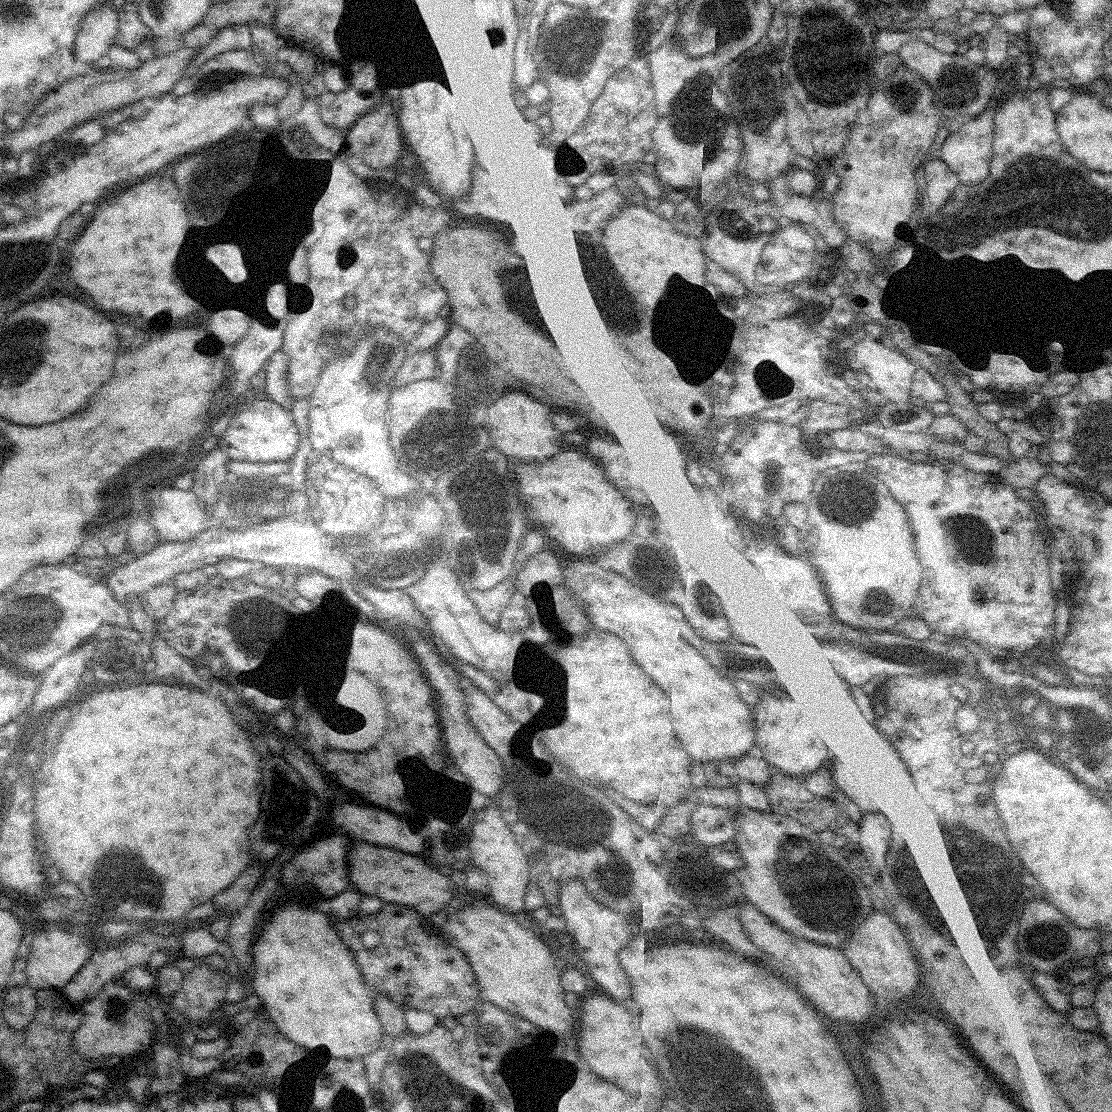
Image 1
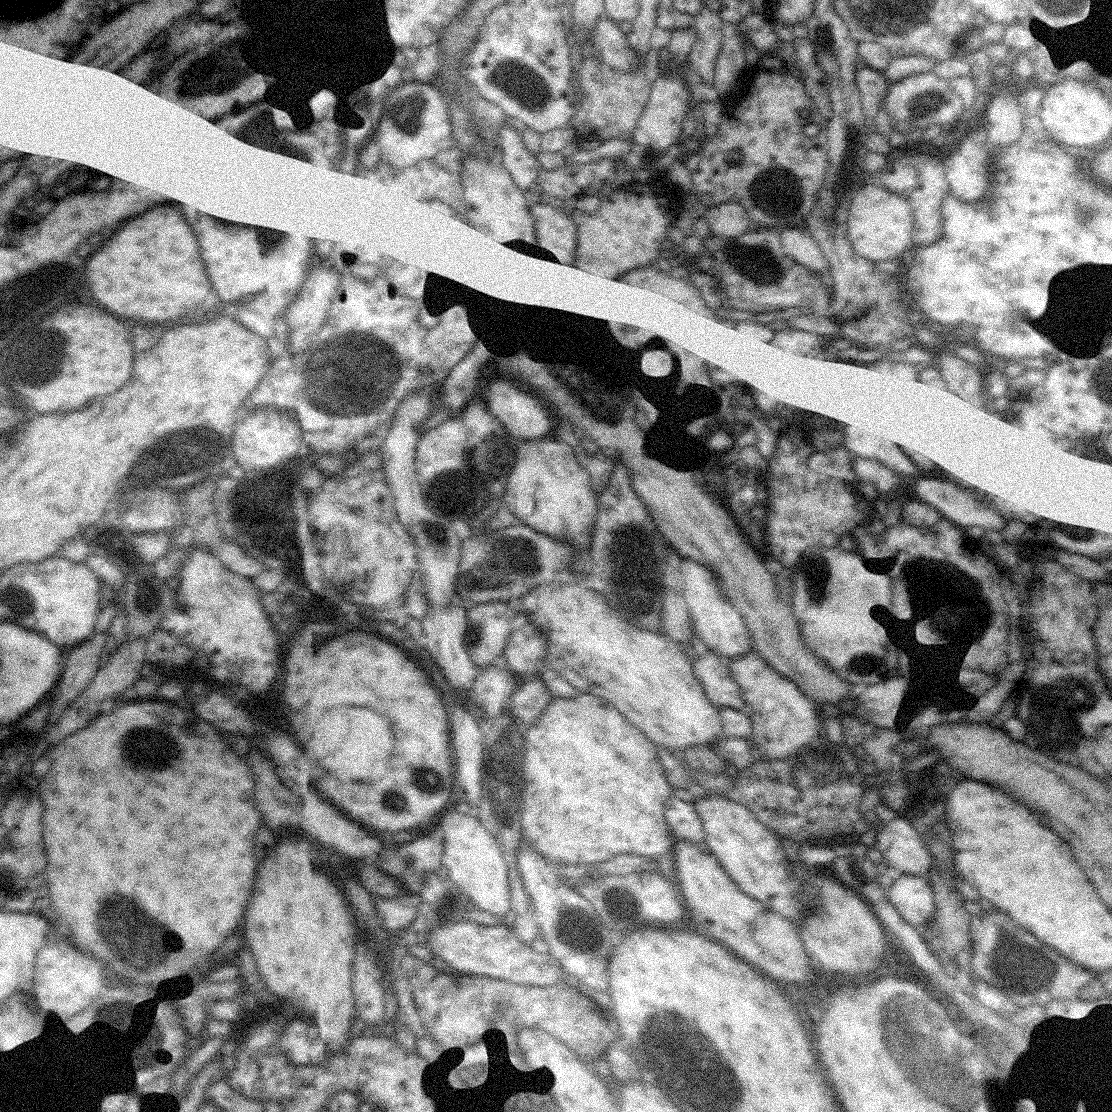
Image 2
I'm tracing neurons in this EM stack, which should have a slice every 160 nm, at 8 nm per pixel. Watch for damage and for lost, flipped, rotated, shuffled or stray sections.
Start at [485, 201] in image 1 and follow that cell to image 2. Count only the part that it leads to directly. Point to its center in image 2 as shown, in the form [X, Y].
[556, 233]

